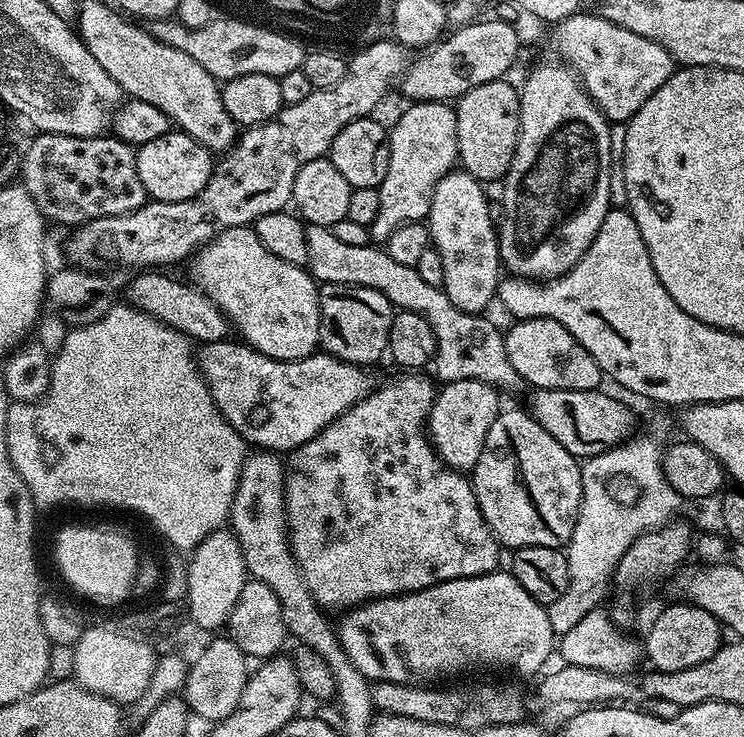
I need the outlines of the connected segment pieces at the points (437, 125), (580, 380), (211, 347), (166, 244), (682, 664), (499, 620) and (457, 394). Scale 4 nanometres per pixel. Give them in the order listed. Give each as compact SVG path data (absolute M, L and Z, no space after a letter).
M425 100L423 102L412 102L407 105L409 108L396 120L396 125L391 125L388 141L390 142L390 166L386 166L386 178L382 178L378 188L378 218L374 218L370 229L370 236L373 241L386 242L394 230L398 230L404 224L414 224L423 221L427 217L430 206L432 205L432 195L438 186L438 182L443 176L453 171L457 167L458 157L456 155L456 109L451 103L438 100Z
M530 318L529 320L516 320L512 329L504 332L506 354L510 358L510 366L518 370L521 381L532 388L557 388L558 390L590 390L601 387L602 373L598 362L590 358L590 354L562 326L562 322L554 322L554 318Z
M229 338L200 344L195 358L196 367L200 369L200 375L203 376L222 418L226 418L226 422L234 426L245 445L277 454L293 452L298 446L310 442L310 438L330 426L330 422L350 410L350 406L357 404L374 388L372 376L368 373L371 371L365 370L361 365L339 360L337 356L323 350L317 350L301 360L275 360L256 348L249 348L247 344Z
M385 39L382 41L376 41L372 45L368 45L365 48L361 48L359 50L353 51L351 53L350 59L348 60L348 69L346 70L346 74L342 78L342 82L338 82L338 86L330 86L329 88L315 89L315 90L313 90L313 92L311 92L311 94L309 96L307 96L304 99L304 101L294 102L293 104L290 104L290 105L287 105L287 106L281 108L279 114L277 114L277 116L275 116L274 118L270 118L269 120L267 120L266 122L262 122L261 124L255 124L255 126L252 128L243 129L243 131L241 131L239 133L236 143L233 144L232 147L229 148L227 152L223 153L221 160L224 160L224 161L222 161L221 164L219 161L219 163L217 163L215 165L215 167L213 167L212 173L210 174L210 178L206 182L206 186L198 194L194 194L194 198L192 200L187 200L186 202L162 202L161 200L149 199L147 204L144 204L138 210L134 210L133 212L127 212L126 214L122 214L121 216L107 216L106 218L98 218L97 220L90 221L89 224L79 225L79 227L77 227L75 229L75 231L73 231L76 233L74 233L73 236L69 238L68 245L66 245L64 248L65 254L68 255L67 263L69 265L75 266L77 268L86 268L89 270L112 270L112 269L108 269L108 268L114 267L115 264L129 264L130 267L136 268L136 269L132 269L132 270L152 270L152 269L155 269L157 266L162 266L162 265L158 265L158 264L176 264L179 262L179 260L184 260L184 259L185 259L184 261L187 261L189 259L189 257L191 257L193 255L193 253L195 253L196 249L200 248L203 244L208 244L210 241L212 241L212 239L215 238L215 236L225 232L225 230L227 228L242 228L245 226L252 226L252 225L255 225L256 220L262 214L274 214L275 212L285 211L285 209L287 209L289 207L289 205L292 204L292 191L294 190L294 178L298 178L298 170L302 170L302 166L306 162L314 162L315 160L327 157L328 149L331 148L332 143L334 142L334 138L338 138L338 130L342 130L342 126L346 126L350 122L354 122L355 120L357 120L358 118L362 118L363 116L372 116L373 113L375 113L374 110L376 107L379 106L380 103L383 102L384 95L386 95L388 92L388 87L390 87L392 83L393 83L392 84L392 87L393 87L393 85L395 85L397 83L397 81L399 81L401 79L401 77L403 77L404 73L408 71L408 69L410 67L410 59L408 60L408 56L410 56L409 49L405 48L403 44L397 42L395 39Z
M679 602L664 608L656 616L656 621L648 628L648 637L643 637L642 648L653 669L657 672L673 672L686 670L690 666L698 666L698 662L706 662L710 654L720 649L722 643L722 625L706 610L696 604Z
M497 570L487 572L481 576L471 576L470 578L458 578L457 580L447 580L441 584L435 584L429 588L423 588L417 592L406 592L398 596L382 596L379 600L370 600L366 604L359 605L351 610L345 611L344 616L338 620L338 635L342 642L342 650L346 650L346 658L358 666L358 670L368 679L369 682L398 682L399 684L427 685L429 682L444 682L447 676L456 676L459 672L472 672L475 668L513 668L516 672L528 676L531 672L536 672L548 660L548 655L554 652L554 633L550 626L548 608L539 604L515 578L511 571Z
M477 380L450 382L437 391L428 415L427 430L442 463L457 472L471 473L482 454L482 446L486 446L486 434L490 434L490 426L494 426L494 418L498 418L502 410L500 396L491 384Z

